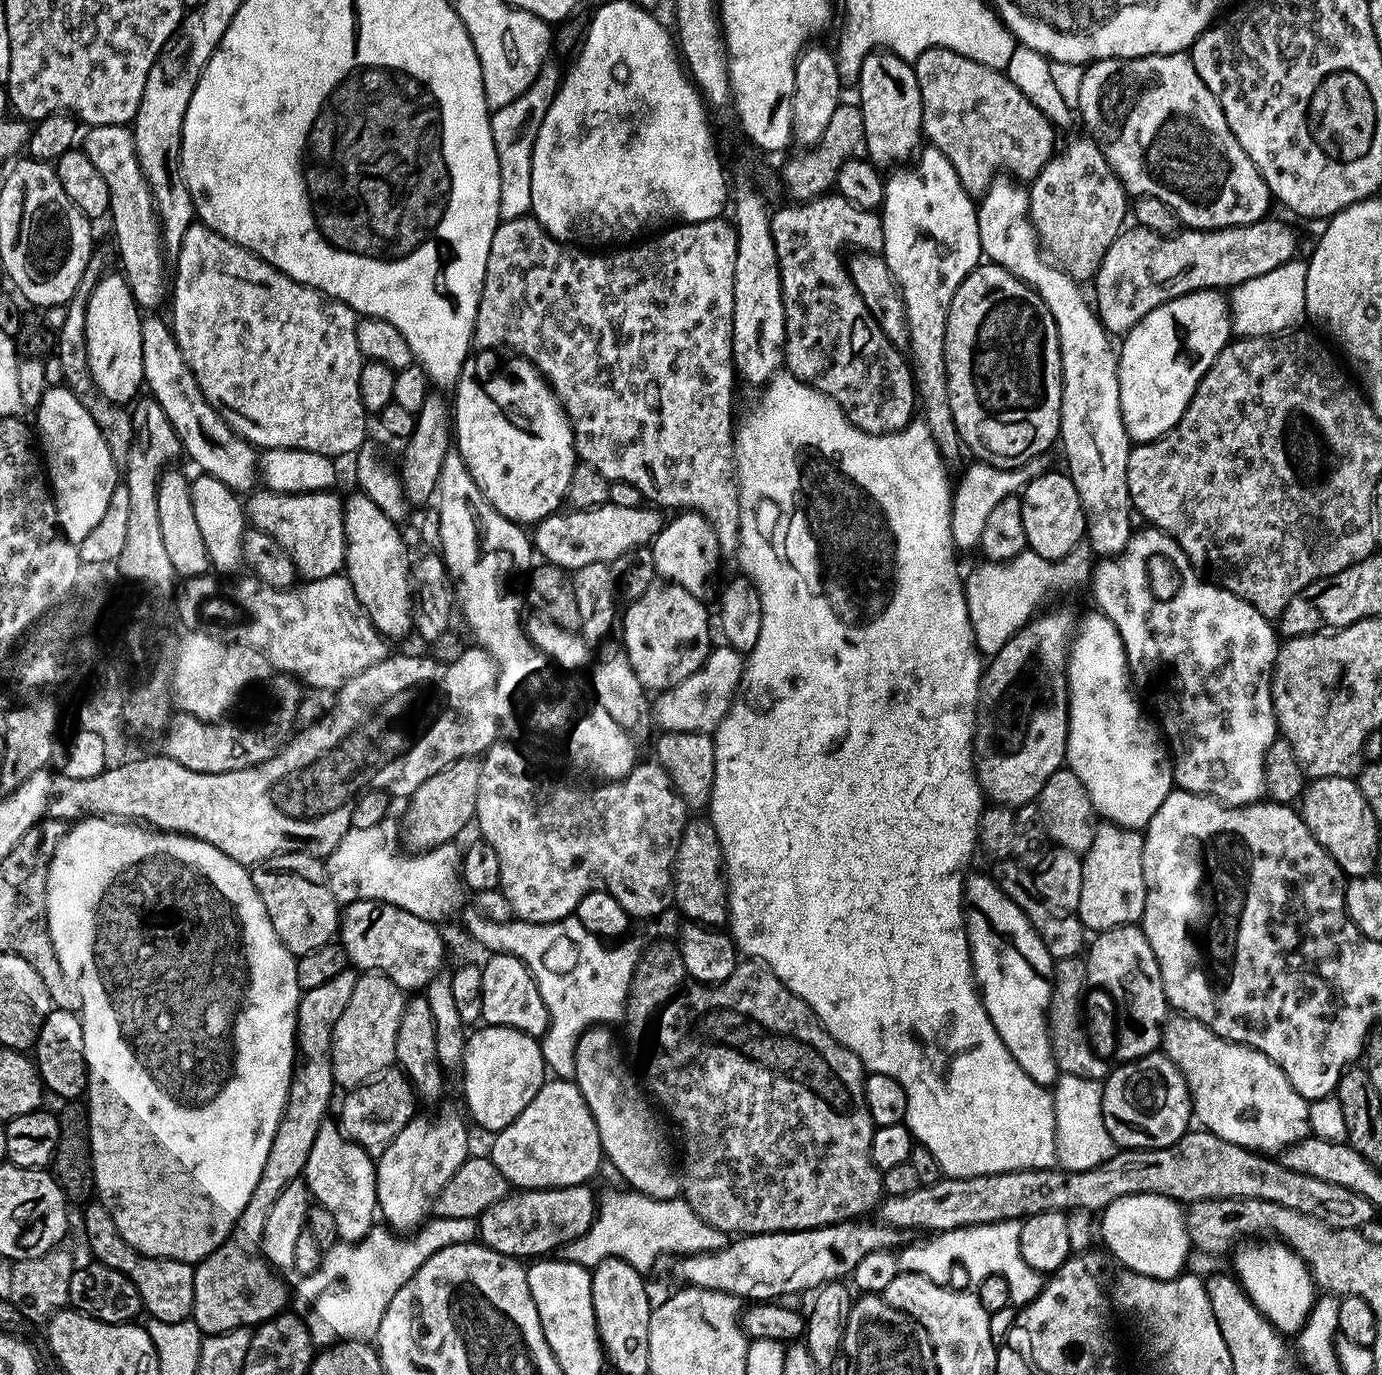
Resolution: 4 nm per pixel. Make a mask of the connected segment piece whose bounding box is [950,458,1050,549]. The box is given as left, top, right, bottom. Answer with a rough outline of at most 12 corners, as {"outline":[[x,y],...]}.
{"outline":[[972,462],[952,494],[957,549],[975,549],[990,510],[1049,471]]}

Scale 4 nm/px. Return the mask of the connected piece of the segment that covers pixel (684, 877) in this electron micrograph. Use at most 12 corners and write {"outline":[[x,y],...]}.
{"outline":[[689,819],[672,867],[685,921],[730,920],[724,855],[711,819]]}

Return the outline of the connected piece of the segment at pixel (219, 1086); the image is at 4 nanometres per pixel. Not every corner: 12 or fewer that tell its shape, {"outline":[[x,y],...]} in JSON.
{"outline":[[89,816],[50,862],[99,1203],[199,1262],[302,993],[252,873]]}

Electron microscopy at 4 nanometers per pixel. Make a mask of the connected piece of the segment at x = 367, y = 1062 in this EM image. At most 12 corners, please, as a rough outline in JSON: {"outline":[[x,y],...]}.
{"outline":[[361,971],[332,1032],[351,1090],[391,1069],[406,996]]}

